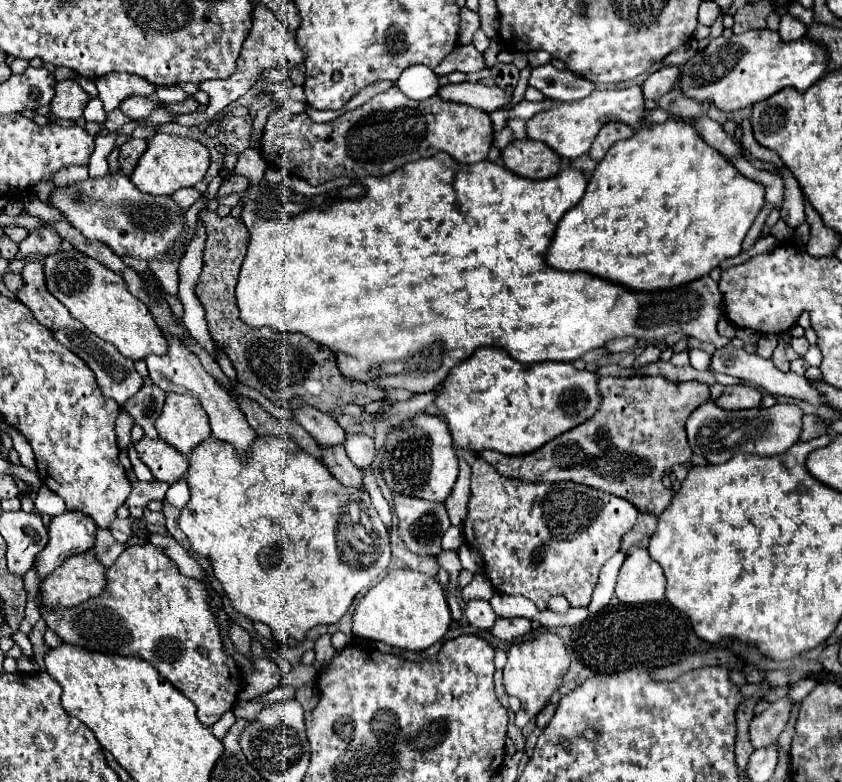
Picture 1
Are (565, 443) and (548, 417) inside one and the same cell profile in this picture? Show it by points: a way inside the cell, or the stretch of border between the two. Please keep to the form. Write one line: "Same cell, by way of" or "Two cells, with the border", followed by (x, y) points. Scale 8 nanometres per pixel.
Two cells, with the border (525, 454), (541, 448), (544, 444), (560, 436), (560, 434), (575, 428), (578, 424), (583, 424), (594, 414)

